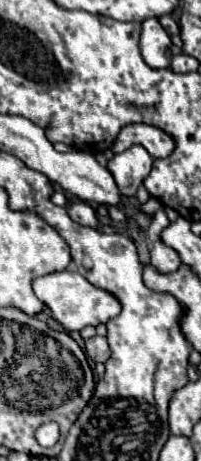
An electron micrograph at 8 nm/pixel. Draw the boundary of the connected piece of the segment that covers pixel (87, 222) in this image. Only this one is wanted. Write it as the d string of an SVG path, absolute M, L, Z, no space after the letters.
M73 201L73 203L69 203L67 205L67 211L69 211L69 215L71 215L71 219L75 221L75 223L79 223L79 225L85 225L85 227L97 227L97 213L87 205L87 203L83 203L83 201Z

